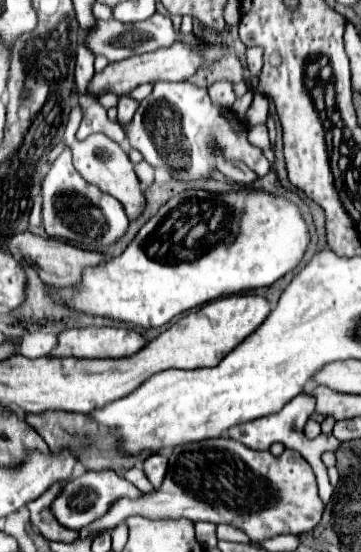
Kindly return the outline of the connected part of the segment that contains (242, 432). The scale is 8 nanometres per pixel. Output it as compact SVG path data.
M300 393L298 397L294 397L290 403L286 403L282 407L282 411L274 413L274 415L266 415L266 417L260 417L260 419L254 419L254 421L248 421L248 423L240 423L236 427L230 427L228 435L244 445L248 445L250 449L258 449L258 451L266 451L274 441L280 441L284 443L288 449L294 449L298 453L302 453L302 457L312 465L312 469L316 471L316 479L318 479L318 487L320 487L320 497L324 501L324 505L328 505L330 497L332 497L332 485L328 481L328 475L326 475L326 465L322 463L322 453L324 451L336 451L342 443L334 437L334 435L320 435L316 439L306 439L304 437L304 423L310 419L312 411L314 411L314 405L316 401L312 401L312 397L308 397L308 393Z

